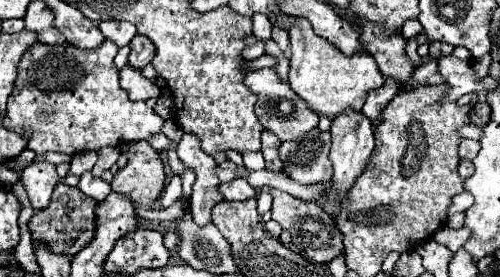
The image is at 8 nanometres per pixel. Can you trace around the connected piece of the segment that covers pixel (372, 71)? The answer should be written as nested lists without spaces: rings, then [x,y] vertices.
[[[297,18],[293,22],[289,38],[293,50],[289,84],[297,92],[297,96],[303,98],[305,104],[319,116],[327,116],[333,120],[345,110],[361,112],[367,92],[381,88],[385,84],[385,78],[379,72],[377,62],[371,54],[355,54],[355,56],[341,54],[325,38],[317,36],[305,18]]]

